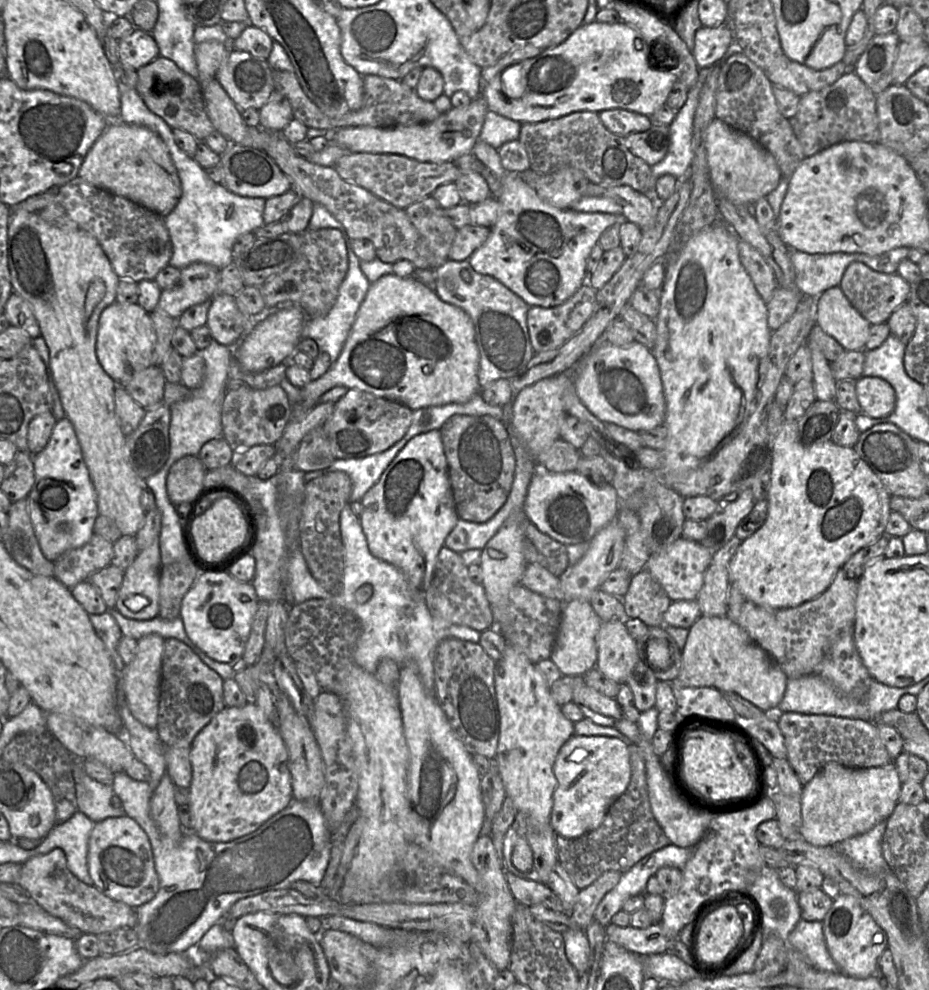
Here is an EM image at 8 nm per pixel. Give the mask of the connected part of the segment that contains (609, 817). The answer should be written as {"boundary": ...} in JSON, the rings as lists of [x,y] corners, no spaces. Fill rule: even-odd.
{"boundary":[[[629,744],[631,778],[627,789],[610,806],[602,823],[578,837],[555,835],[558,862],[564,867],[575,886],[581,890],[606,871],[627,872],[638,861],[670,844],[669,838],[656,821],[649,802],[646,768],[641,752]]]}

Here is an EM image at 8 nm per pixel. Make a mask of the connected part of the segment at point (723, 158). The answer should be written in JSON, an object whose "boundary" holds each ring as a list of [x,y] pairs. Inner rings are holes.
{"boundary":[[[715,118],[705,133],[710,179],[717,196],[734,204],[752,205],[774,191],[782,174],[775,157],[752,137]]]}

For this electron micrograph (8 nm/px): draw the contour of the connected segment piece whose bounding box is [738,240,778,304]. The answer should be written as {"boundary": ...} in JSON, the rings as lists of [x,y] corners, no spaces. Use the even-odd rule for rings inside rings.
{"boundary":[[[744,240],[738,244],[740,261],[751,277],[756,290],[767,304],[778,287],[772,268],[753,246]]]}

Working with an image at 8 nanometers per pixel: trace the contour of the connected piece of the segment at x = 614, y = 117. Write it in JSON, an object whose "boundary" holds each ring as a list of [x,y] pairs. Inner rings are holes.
{"boundary":[[[615,108],[598,114],[609,131],[622,137],[635,132],[645,132],[652,126],[650,117],[630,110]]]}

